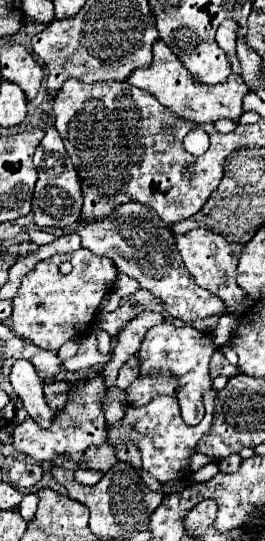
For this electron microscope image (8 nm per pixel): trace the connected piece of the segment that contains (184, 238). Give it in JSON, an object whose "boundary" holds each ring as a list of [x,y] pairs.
{"boundary":[[[205,228],[189,230],[189,234],[173,234],[173,238],[175,238],[179,254],[185,262],[185,268],[189,270],[193,280],[201,288],[207,288],[209,292],[219,296],[231,310],[235,310],[235,316],[239,316],[245,310],[245,296],[247,296],[235,282],[235,268],[237,268],[243,246],[235,244],[235,242],[227,242],[223,236],[219,236],[211,230],[205,230]]]}

